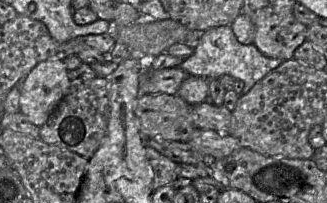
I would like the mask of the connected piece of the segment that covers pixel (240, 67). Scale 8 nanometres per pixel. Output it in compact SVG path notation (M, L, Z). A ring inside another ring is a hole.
M226 25L210 28L199 34L194 53L184 58L179 67L189 76L200 76L208 80L218 79L223 75L242 80L244 86L241 95L243 95L282 62L281 59L265 56L254 44L241 44L235 37L232 28Z

